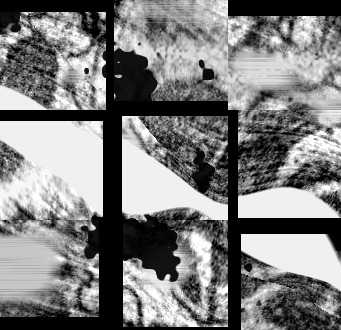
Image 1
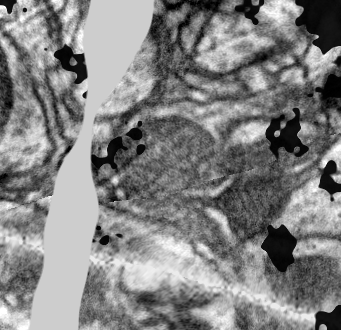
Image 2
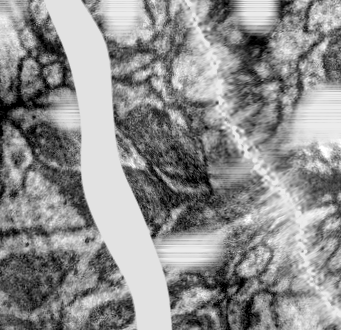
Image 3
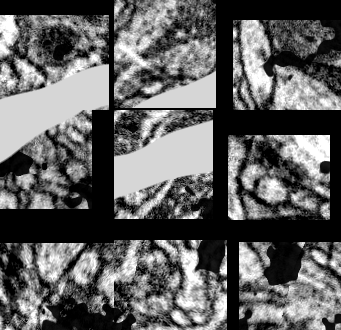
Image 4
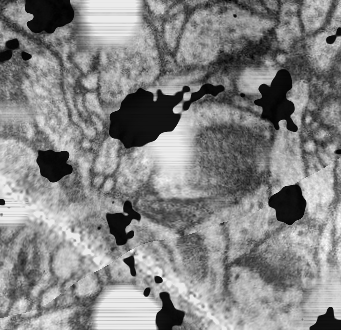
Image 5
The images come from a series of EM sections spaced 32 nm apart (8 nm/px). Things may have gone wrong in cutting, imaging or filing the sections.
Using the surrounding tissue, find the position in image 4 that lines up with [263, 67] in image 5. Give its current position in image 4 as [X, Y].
[259, 172]

